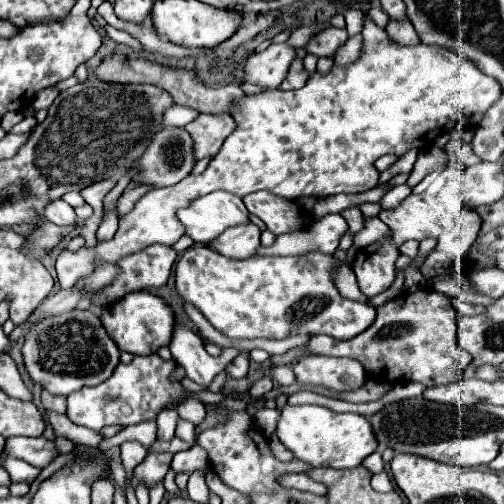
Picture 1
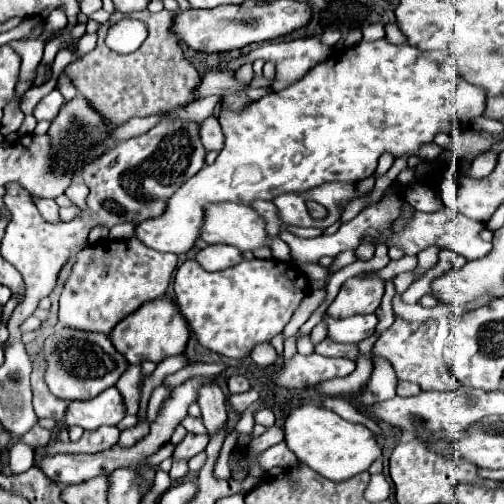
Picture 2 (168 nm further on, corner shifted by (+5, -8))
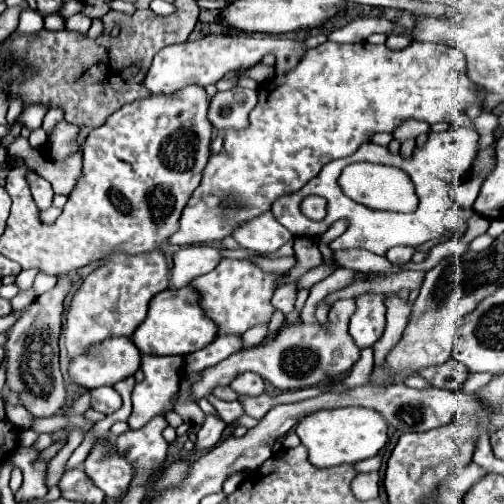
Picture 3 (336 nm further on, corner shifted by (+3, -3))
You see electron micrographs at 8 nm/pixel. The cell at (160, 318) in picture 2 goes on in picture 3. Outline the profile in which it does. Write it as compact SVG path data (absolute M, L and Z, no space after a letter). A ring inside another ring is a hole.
M190 287L166 289L150 301L150 311L146 319L136 327L132 343L142 355L188 355L216 337L214 323L202 313L198 305L198 293Z

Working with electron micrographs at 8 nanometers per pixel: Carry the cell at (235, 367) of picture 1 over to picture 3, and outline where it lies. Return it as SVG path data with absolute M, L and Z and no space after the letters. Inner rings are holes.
M240 373L230 387L238 393L238 395L260 395L264 393L264 379L256 373Z

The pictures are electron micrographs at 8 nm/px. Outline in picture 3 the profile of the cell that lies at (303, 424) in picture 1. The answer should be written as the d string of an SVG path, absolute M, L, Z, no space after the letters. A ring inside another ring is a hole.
M344 407L344 409L320 409L318 413L306 415L296 427L296 435L308 449L308 461L320 469L336 467L344 463L358 463L374 457L388 441L388 425L384 417L372 409L364 407Z

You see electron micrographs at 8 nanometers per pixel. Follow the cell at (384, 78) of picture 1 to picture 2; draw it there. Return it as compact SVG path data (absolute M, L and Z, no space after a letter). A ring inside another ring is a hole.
M378 40L378 42L358 42L356 46L350 46L342 52L334 52L332 56L328 56L324 62L320 62L318 66L314 66L300 82L288 86L286 90L280 92L268 92L264 98L256 100L250 104L250 108L246 108L246 112L222 112L218 114L218 122L222 126L224 132L224 148L220 150L216 162L212 166L206 166L202 172L198 172L196 176L192 176L172 198L170 204L166 208L166 216L160 216L158 220L146 220L146 224L138 224L136 228L136 236L148 246L154 248L158 252L174 252L174 254L182 254L194 248L196 240L200 240L202 234L202 224L204 224L204 208L212 202L234 202L234 204L244 204L250 206L254 200L274 200L280 194L288 194L288 192L306 192L314 186L320 186L324 182L332 182L332 180L364 180L368 176L374 174L376 166L378 166L378 158L384 152L392 152L396 158L402 154L414 154L418 150L418 146L432 142L434 134L438 132L450 132L454 130L458 124L462 122L472 122L476 116L480 116L484 112L484 104L486 104L486 90L482 90L480 86L474 86L470 82L466 82L458 68L454 66L452 60L448 60L448 56L444 52L430 52L430 50L418 50L414 46L402 44L402 46L394 46L386 40Z

